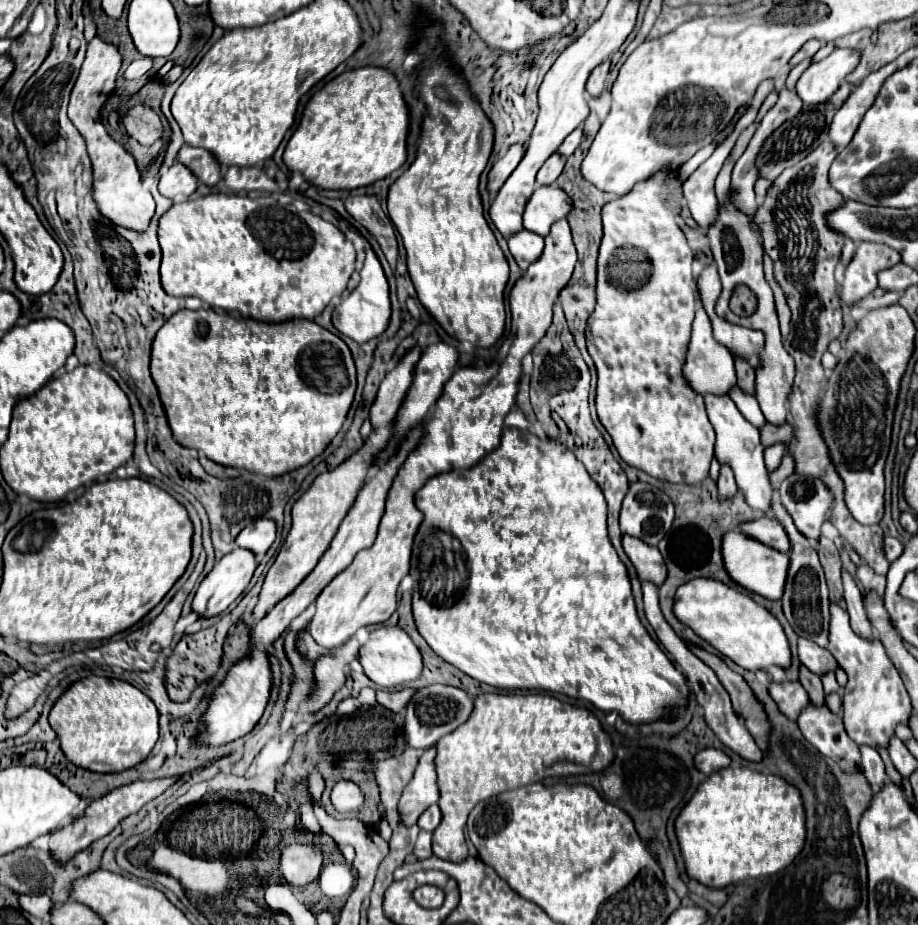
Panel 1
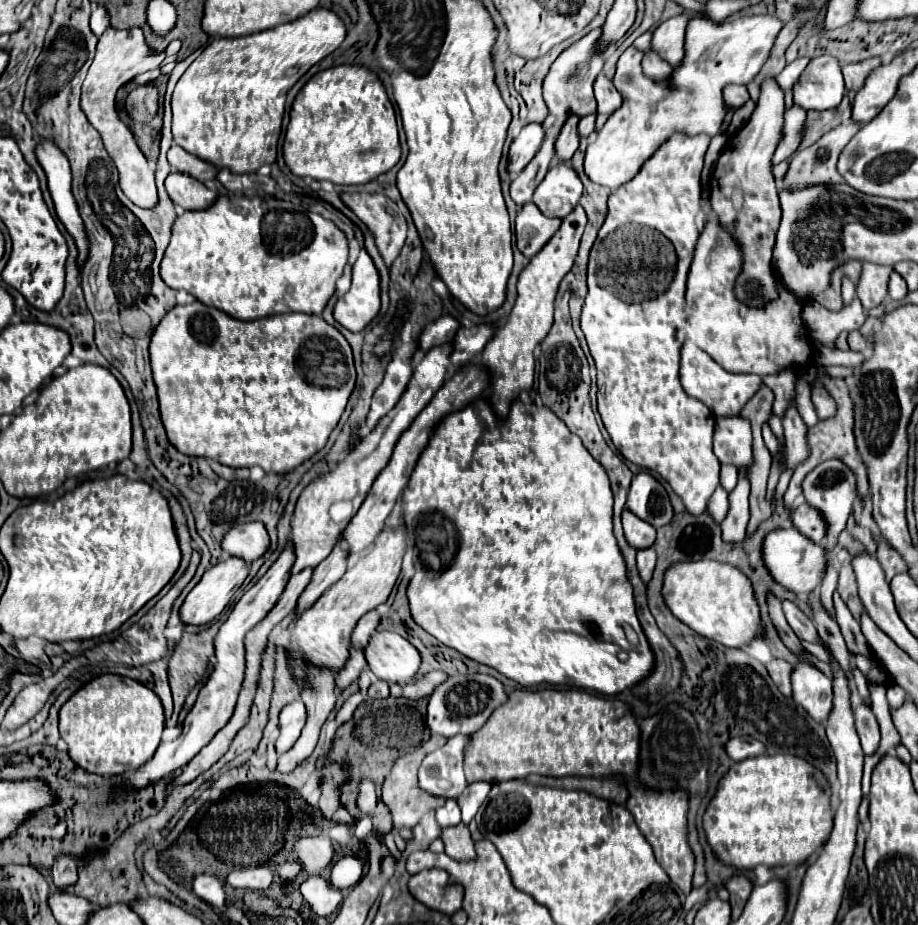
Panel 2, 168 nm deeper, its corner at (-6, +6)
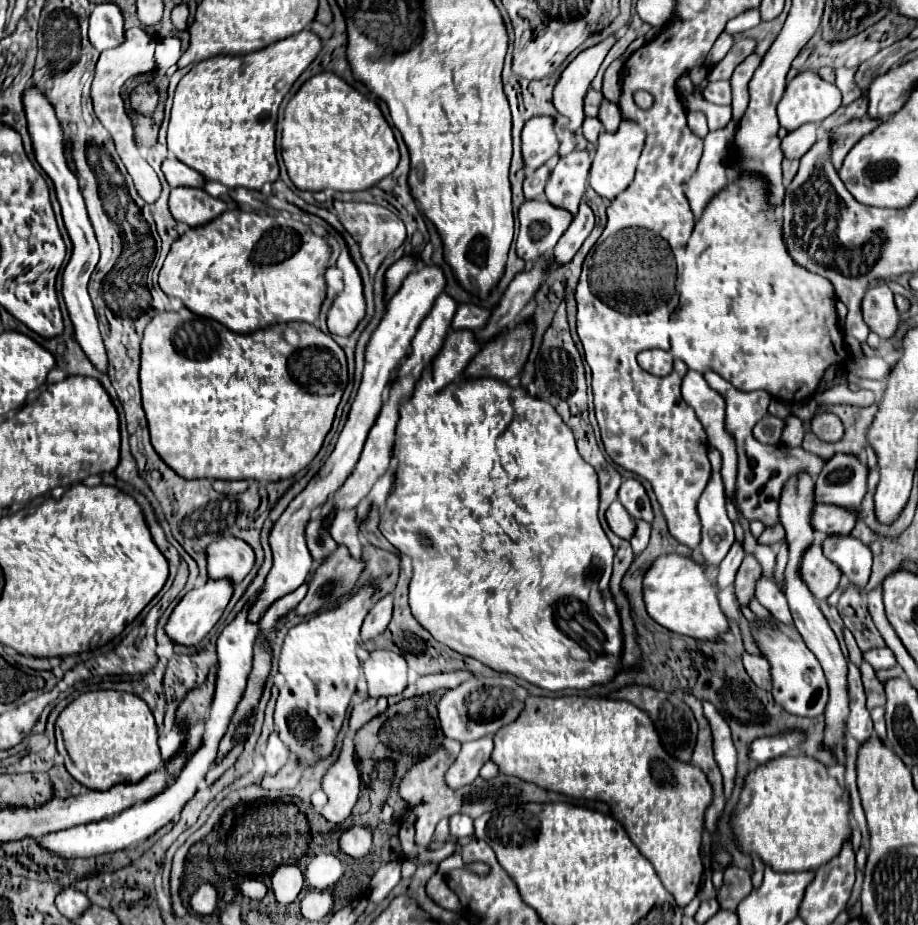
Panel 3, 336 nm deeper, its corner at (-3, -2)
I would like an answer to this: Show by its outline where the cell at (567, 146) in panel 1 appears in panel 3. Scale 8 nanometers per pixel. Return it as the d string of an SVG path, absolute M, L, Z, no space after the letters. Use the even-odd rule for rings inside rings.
M585 118L585 122L583 122L583 136L591 142L591 144L595 144L597 142L597 136L599 136L599 132L603 130L603 126L599 124L599 120L597 118Z

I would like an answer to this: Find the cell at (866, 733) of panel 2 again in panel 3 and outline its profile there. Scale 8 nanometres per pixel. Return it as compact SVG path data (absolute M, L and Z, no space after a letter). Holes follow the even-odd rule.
M849 664L849 688L851 688L851 714L847 718L847 732L863 744L869 740L875 730L873 730L873 720L869 716L869 710L865 708L865 692L861 684L861 674L859 668Z

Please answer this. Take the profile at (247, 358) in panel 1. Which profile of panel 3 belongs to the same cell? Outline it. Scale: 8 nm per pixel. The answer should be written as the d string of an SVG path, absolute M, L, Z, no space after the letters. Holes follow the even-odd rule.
M181 308L179 312L163 312L157 314L149 326L145 328L145 336L141 342L141 394L143 394L143 408L149 420L151 430L151 444L157 450L157 454L183 478L217 478L217 480L259 480L259 482L277 482L283 478L291 478L299 470L303 470L321 450L321 444L331 430L337 406L341 402L343 390L347 386L347 362L345 352L341 346L321 332L317 326L307 322L293 322L289 324L295 328L301 336L301 342L297 348L289 346L279 336L279 326L269 326L263 330L255 330L251 334L239 334L231 332L223 324L211 318L203 318L193 314L187 308Z

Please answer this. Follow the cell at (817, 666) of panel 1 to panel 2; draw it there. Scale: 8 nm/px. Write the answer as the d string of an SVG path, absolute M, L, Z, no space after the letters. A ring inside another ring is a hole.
M782 600L782 610L784 610L784 616L786 616L790 628L796 632L798 638L808 640L808 642L818 642L818 634L816 634L814 622L794 602Z

